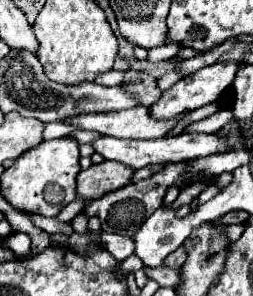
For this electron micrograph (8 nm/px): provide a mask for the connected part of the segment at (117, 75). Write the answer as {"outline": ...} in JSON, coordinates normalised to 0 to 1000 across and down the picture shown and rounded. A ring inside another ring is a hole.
{"outline":[[[431,236],[423,250],[399,250],[391,270],[375,270],[383,284],[407,284],[407,291],[462,291],[486,277],[486,243],[470,236]]]}

